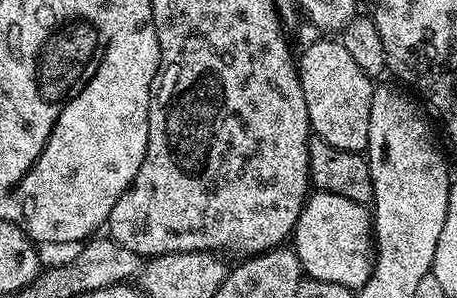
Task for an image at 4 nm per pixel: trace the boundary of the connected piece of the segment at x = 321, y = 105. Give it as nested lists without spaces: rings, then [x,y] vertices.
[[[323,40],[327,41],[313,42],[297,61],[312,134],[346,153],[363,153],[369,143],[369,111],[375,85],[346,51],[342,40]]]

